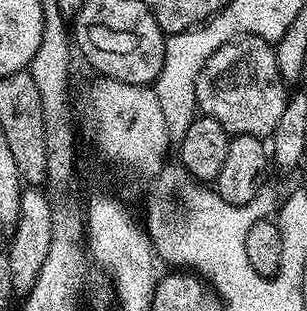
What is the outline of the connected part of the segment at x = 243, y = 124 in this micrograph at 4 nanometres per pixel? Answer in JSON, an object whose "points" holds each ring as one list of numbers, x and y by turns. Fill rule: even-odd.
{"points":[[244,35,211,53,211,61,207,61,207,65,203,65,203,73,199,73,195,93,200,114,215,117,215,121,219,121,230,136,269,137,279,125,283,111,269,111,269,107,261,107,261,103,265,103,261,95,273,95,273,107,277,107,277,95,281,95,277,87,285,85,287,83,276,63,274,44,263,41,257,35],[253,87,257,87,257,91,253,91],[261,87,265,87,265,91,261,91],[253,95,257,95,257,99,253,99]]}

